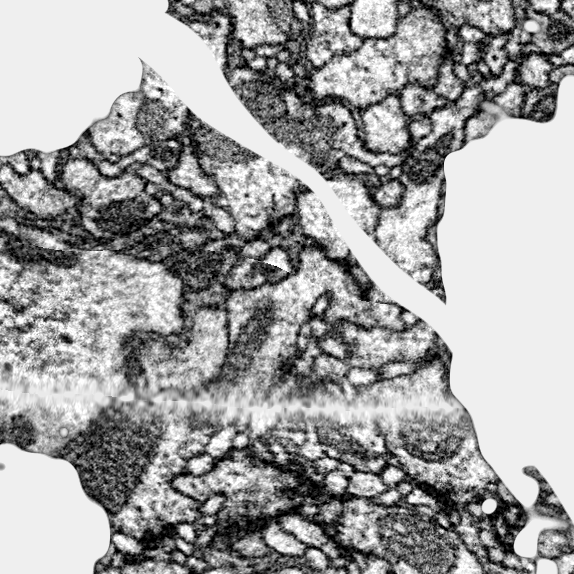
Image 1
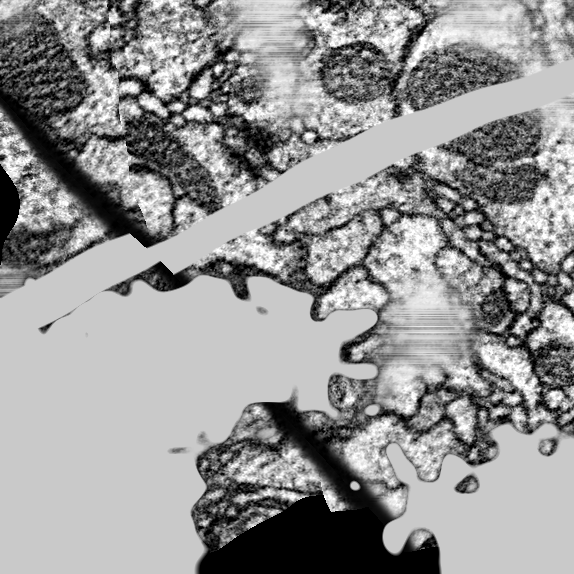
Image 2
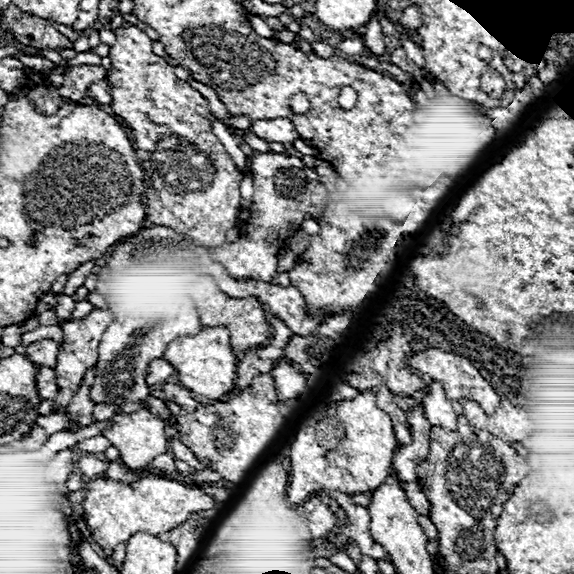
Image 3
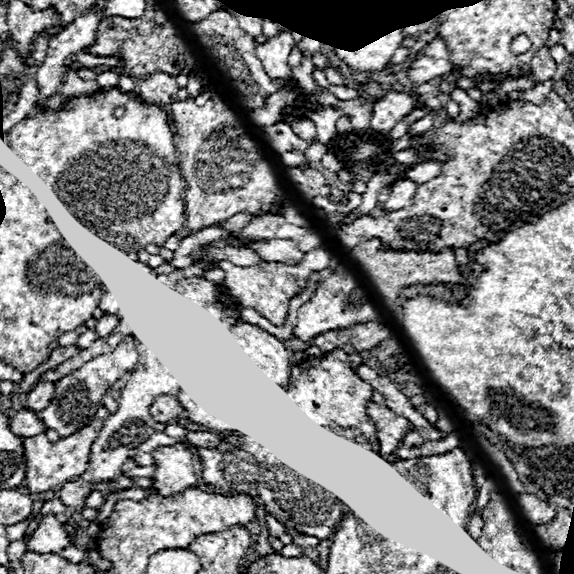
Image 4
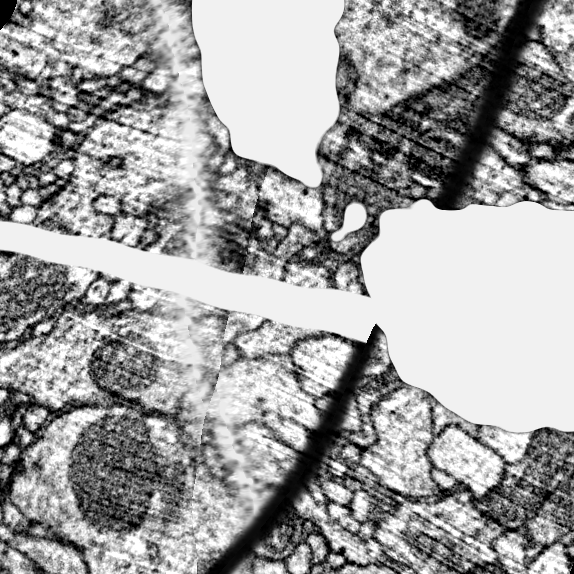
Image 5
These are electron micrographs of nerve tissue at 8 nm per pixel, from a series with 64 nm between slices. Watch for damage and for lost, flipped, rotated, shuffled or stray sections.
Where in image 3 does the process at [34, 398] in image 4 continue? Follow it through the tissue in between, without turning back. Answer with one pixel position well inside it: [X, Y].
[44, 353]

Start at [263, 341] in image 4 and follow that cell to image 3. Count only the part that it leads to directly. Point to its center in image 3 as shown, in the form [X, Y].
[206, 365]

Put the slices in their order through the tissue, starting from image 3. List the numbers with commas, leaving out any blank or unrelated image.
3, 5, 2, 1, 4

